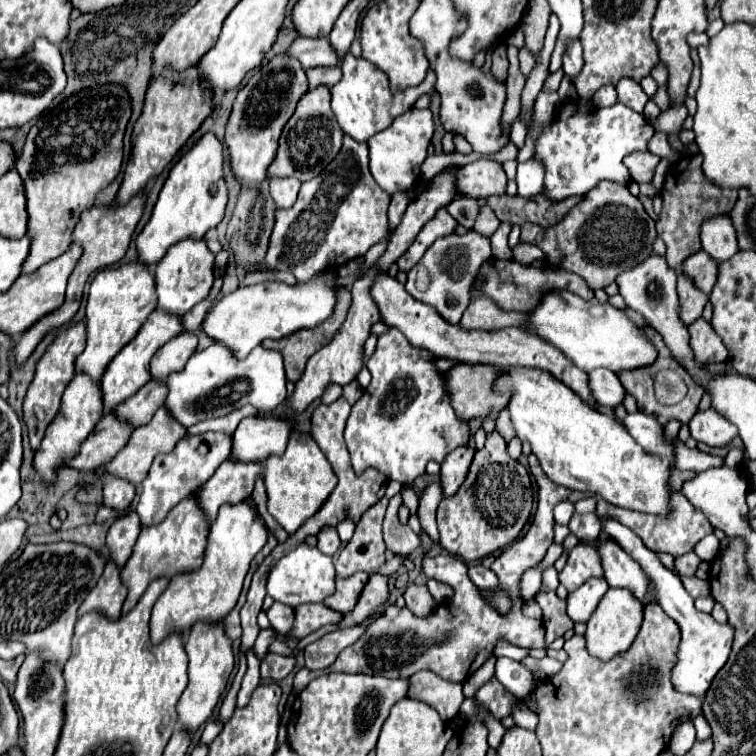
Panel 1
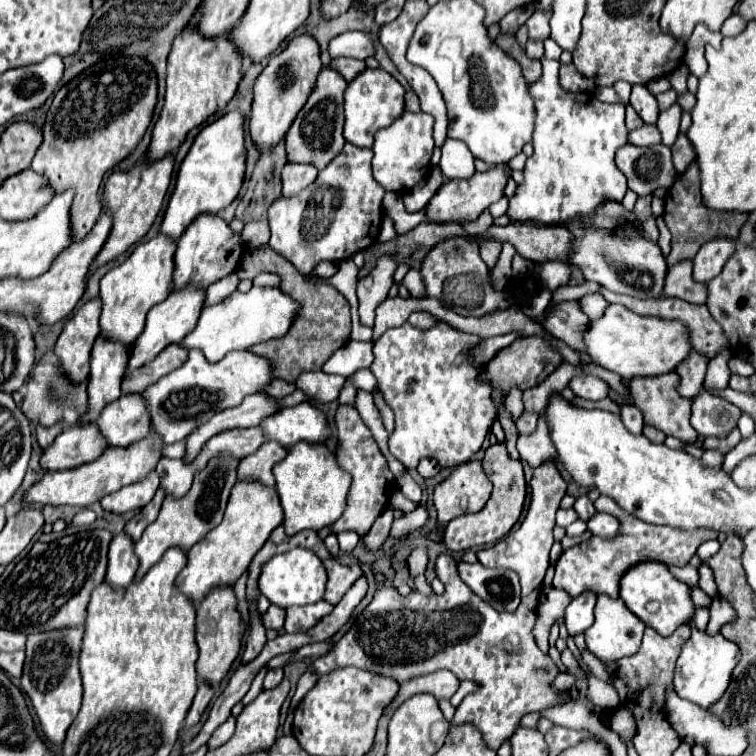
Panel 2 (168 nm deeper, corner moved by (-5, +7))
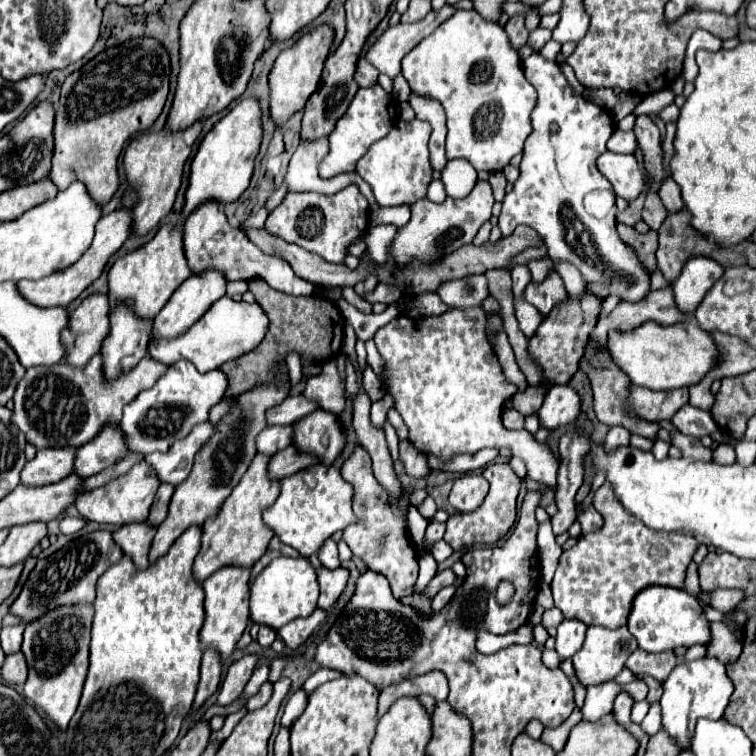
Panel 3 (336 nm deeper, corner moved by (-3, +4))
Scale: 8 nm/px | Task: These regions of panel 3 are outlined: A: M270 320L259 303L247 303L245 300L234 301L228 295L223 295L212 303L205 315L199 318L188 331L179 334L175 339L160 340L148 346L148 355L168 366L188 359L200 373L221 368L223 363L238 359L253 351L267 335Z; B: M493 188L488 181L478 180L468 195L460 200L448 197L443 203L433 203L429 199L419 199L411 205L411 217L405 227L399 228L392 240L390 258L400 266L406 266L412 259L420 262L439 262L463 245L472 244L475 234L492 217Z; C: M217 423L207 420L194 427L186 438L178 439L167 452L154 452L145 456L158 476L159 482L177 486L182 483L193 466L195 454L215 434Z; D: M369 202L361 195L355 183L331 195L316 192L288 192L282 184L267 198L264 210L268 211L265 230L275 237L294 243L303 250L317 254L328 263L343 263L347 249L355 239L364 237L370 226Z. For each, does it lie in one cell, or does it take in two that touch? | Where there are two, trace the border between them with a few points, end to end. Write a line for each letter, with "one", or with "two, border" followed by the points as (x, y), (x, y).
A: one
B: one
C: one
D: two, border (287, 191), (280, 203), (268, 212)

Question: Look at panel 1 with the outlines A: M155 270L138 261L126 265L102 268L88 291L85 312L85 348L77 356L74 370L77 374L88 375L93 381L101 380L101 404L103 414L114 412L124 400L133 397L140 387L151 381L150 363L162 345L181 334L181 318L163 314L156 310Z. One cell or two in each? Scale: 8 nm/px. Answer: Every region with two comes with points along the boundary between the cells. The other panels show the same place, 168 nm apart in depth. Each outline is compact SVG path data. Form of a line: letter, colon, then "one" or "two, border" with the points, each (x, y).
A: two, border (155, 310), (147, 317), (133, 337), (109, 361), (101, 374), (101, 379)

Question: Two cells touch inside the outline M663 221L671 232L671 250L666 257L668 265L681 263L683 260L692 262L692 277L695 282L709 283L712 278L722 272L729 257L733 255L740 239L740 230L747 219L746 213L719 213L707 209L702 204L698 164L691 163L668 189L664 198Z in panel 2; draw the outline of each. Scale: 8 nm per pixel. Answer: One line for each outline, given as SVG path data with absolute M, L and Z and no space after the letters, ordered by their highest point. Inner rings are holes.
M691 163L689 169L683 173L676 182L668 189L664 198L663 221L671 232L671 250L666 257L668 265L681 263L683 260L691 261L705 243L716 239L729 239L737 242L740 239L740 230L744 227L747 219L746 213L719 213L707 209L702 204L700 194L700 179L698 178L698 164Z
M716 239L705 243L690 261L693 280L703 284L709 283L712 278L722 272L737 245L737 242L731 242L729 239Z

